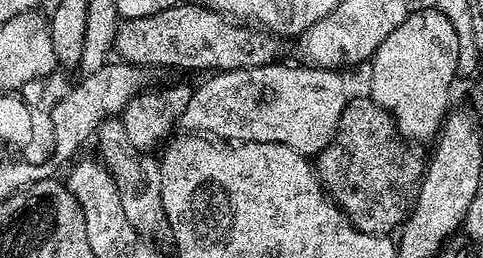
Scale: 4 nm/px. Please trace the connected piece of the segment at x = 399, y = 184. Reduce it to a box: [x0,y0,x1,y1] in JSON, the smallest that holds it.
[316,96,426,235]

